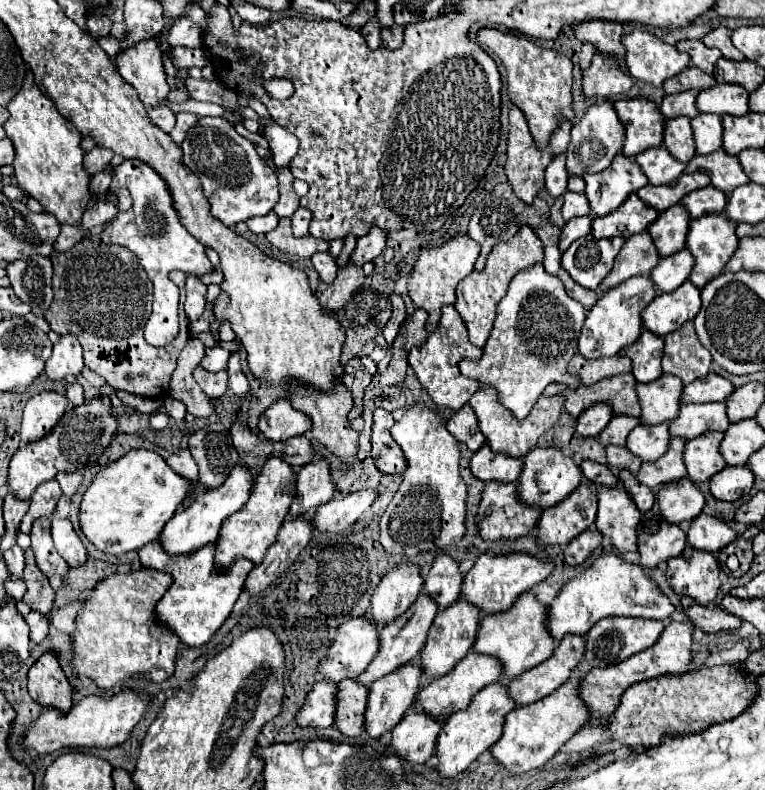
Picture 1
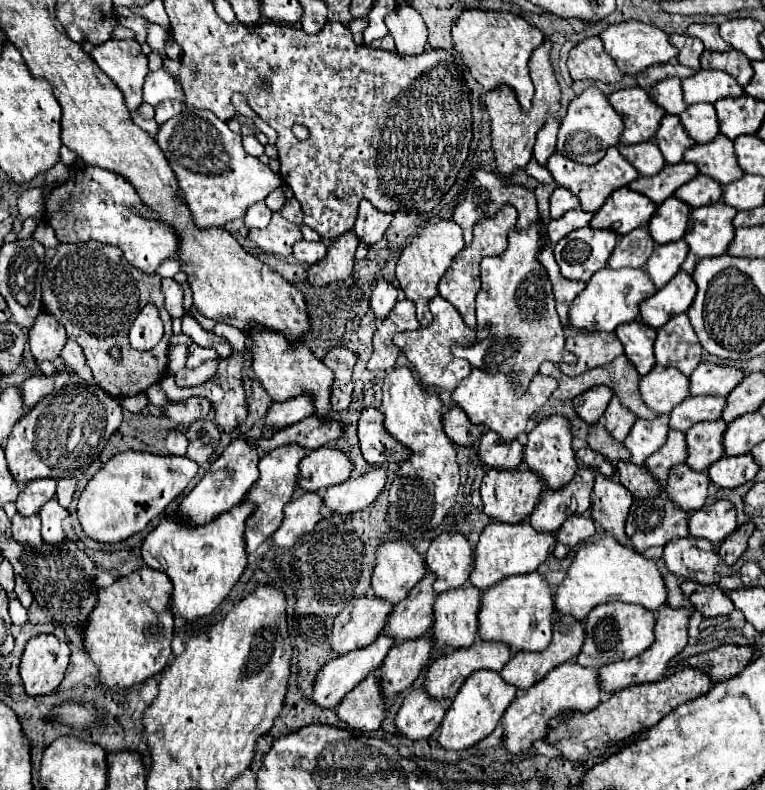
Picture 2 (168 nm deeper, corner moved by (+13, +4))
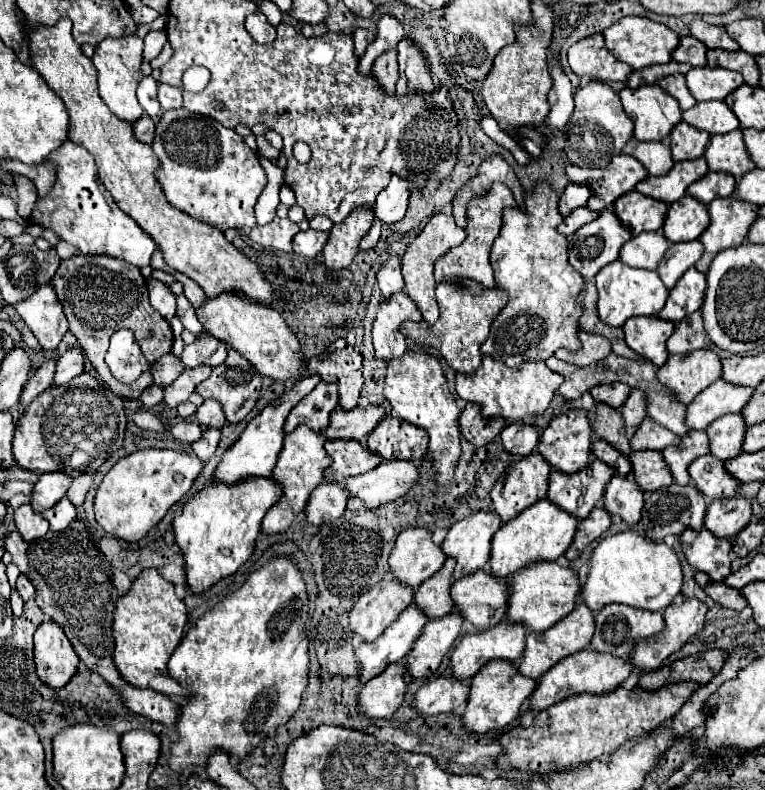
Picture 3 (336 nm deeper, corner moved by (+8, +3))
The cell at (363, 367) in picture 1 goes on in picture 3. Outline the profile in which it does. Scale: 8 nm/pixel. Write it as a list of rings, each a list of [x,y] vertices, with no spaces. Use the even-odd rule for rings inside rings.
[[[336,340],[324,358],[310,358],[308,372],[318,374],[324,382],[338,386],[338,404],[342,410],[352,410],[362,390],[362,354],[356,352],[346,340]]]

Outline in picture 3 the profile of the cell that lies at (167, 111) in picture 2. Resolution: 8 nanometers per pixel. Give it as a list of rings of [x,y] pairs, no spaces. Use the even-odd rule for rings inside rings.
[[[160,84],[158,100],[164,110],[182,108],[182,88],[170,88],[168,84]]]

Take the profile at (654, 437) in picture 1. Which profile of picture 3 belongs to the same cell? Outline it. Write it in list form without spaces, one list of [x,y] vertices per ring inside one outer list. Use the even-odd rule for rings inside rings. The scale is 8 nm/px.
[[[644,418],[644,422],[638,426],[636,434],[630,438],[632,450],[664,450],[666,446],[678,446],[680,436],[670,432],[668,428],[654,424],[654,420]]]

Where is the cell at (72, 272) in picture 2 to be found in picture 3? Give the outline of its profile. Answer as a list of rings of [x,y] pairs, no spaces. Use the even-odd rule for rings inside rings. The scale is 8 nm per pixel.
[[[76,254],[76,256],[60,262],[60,266],[52,278],[52,284],[54,284],[60,304],[64,306],[64,314],[70,322],[70,332],[78,340],[78,348],[92,362],[98,378],[104,382],[104,386],[110,388],[120,398],[126,398],[126,400],[140,398],[142,390],[152,384],[152,372],[144,370],[140,374],[140,378],[134,380],[132,384],[122,384],[110,374],[110,370],[104,362],[104,354],[108,350],[110,336],[122,328],[128,328],[134,332],[136,344],[140,346],[148,364],[158,362],[172,348],[174,336],[172,336],[170,324],[160,316],[160,312],[156,312],[150,306],[148,286],[146,286],[144,276],[140,274],[140,268],[136,268],[124,260],[116,260],[110,254]],[[128,298],[134,298],[134,300],[128,300]],[[148,332],[152,332],[152,338],[146,338]]]

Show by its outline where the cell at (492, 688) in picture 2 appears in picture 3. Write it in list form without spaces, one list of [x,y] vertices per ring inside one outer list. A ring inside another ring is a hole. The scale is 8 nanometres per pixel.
[[[490,660],[482,670],[472,678],[466,712],[462,716],[464,728],[470,734],[486,734],[490,730],[506,728],[520,714],[522,702],[534,692],[536,682],[518,674],[518,670],[508,660]]]

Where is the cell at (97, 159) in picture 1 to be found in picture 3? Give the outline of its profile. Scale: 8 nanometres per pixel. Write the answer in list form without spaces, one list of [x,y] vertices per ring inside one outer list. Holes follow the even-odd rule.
[[[10,172],[10,176],[14,178],[14,184],[16,184],[16,190],[18,190],[18,214],[22,218],[30,216],[32,210],[34,210],[34,204],[36,204],[36,186],[30,178],[24,178],[22,174],[16,174],[16,172]]]

